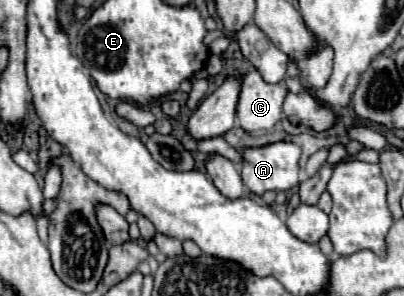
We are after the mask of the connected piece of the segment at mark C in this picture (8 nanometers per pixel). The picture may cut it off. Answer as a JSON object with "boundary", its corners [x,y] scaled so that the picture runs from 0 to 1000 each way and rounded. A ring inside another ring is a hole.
{"boundary":[[[621,233],[597,260],[597,321],[587,341],[587,409],[606,443],[671,436],[696,402],[696,361],[710,301],[696,280],[656,280]]]}

